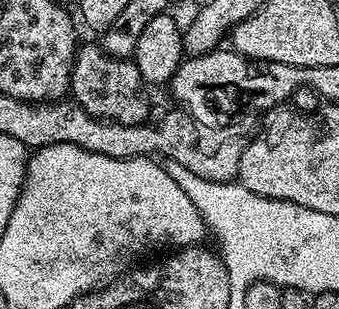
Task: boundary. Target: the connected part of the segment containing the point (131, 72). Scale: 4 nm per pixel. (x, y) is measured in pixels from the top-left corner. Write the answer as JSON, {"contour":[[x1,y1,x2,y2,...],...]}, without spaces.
{"contour":[[82,45,77,52,77,58,73,61,73,84,71,87,72,101,81,106,96,118,105,118,108,122,118,122,124,126,139,126,146,121,149,114,149,98,145,95,147,84,141,78,139,68,129,58,112,58,105,53,100,45]]}

